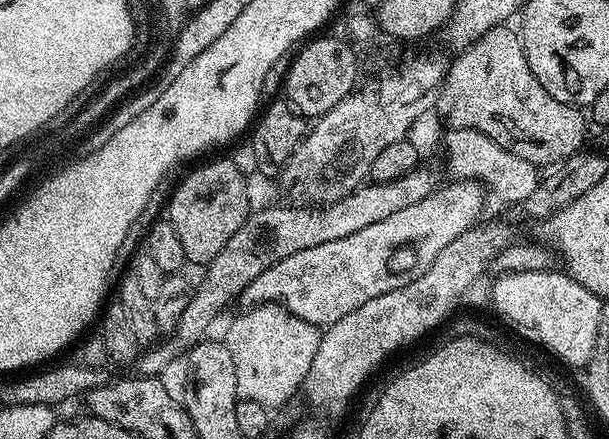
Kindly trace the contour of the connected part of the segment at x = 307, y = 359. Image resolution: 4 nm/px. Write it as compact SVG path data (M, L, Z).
M259 303L230 323L224 342L236 365L236 385L241 398L260 401L268 409L286 403L305 384L316 357L319 328L293 315L278 303Z

